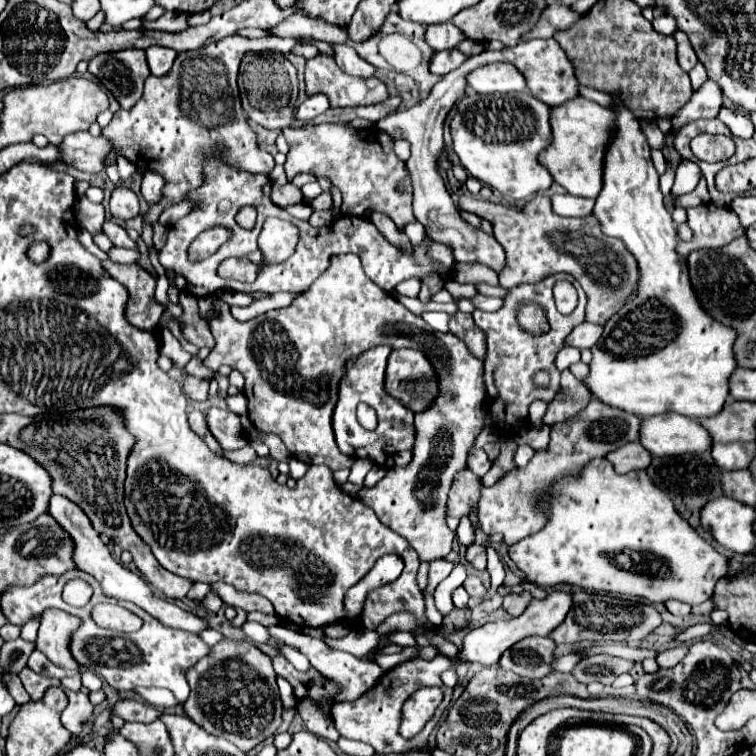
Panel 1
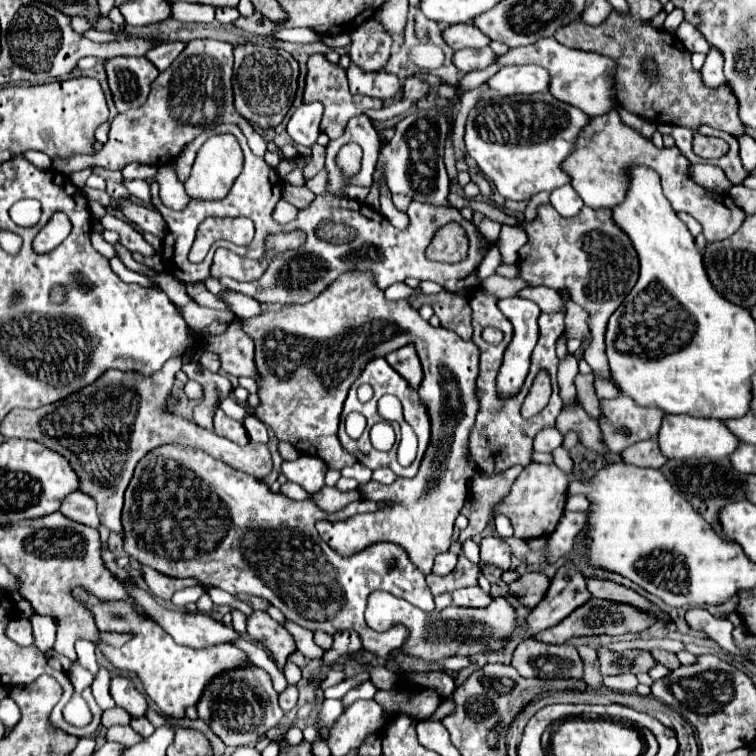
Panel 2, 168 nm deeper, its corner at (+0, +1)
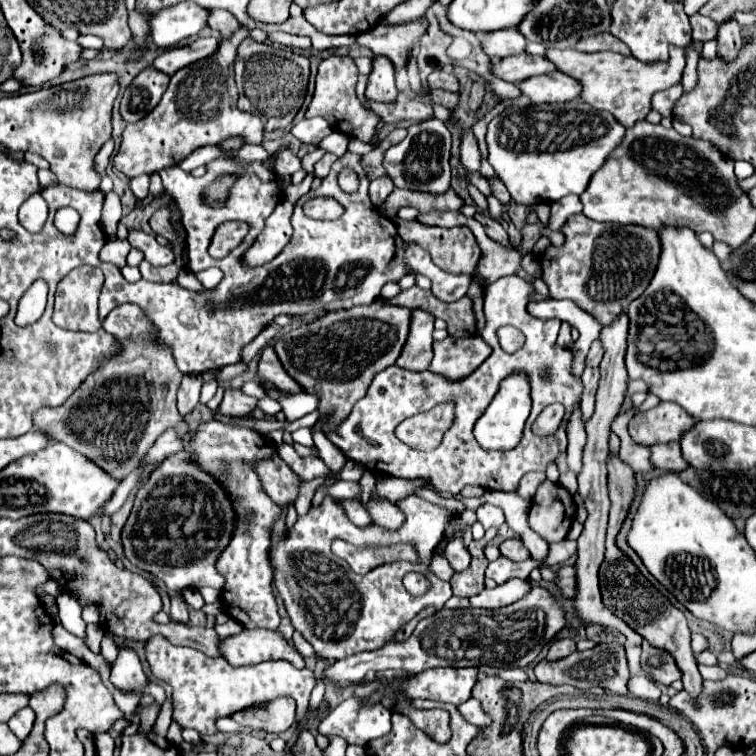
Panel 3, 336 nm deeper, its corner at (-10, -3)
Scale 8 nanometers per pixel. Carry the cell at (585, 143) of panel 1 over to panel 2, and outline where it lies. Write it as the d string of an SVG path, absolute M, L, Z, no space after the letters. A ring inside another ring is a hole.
M617 111L591 119L589 127L581 133L581 139L577 139L575 151L563 161L563 171L571 175L571 185L587 207L613 209L625 197L625 187L629 187L629 167L635 165L645 165L659 173L663 195L669 199L673 211L685 211L695 217L703 225L705 239L709 243L731 237L745 221L745 213L733 203L733 199L729 199L729 195L707 191L691 179L691 163L685 159L685 155L681 155L681 151L677 151L677 147L657 149L651 139L645 139L639 131L625 125Z

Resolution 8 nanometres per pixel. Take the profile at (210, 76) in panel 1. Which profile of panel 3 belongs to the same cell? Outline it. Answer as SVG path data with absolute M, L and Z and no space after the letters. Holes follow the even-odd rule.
M223 39L219 43L219 49L213 55L179 69L171 77L171 83L169 83L167 91L163 93L163 99L159 101L159 105L141 121L125 127L121 147L119 147L117 155L113 157L113 165L117 171L121 171L125 177L137 177L141 173L157 173L165 167L179 165L195 149L199 149L203 145L217 145L235 133L243 135L247 143L261 145L261 141L263 141L261 119L257 115L243 113L237 109L237 89L235 89L235 81L233 81L233 63L237 57L237 47L239 47L239 43L235 43L233 39Z

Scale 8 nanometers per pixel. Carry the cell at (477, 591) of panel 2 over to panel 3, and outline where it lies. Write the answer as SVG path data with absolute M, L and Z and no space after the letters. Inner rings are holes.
M509 579L503 585L497 585L495 589L483 589L479 595L471 597L471 607L481 607L481 609L499 609L505 605L515 603L529 591L529 583L523 579Z

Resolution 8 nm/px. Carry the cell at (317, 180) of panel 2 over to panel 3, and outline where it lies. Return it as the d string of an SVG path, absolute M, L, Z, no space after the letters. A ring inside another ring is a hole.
M315 149L315 151L311 151L311 153L307 153L303 159L301 159L301 165L303 165L303 169L307 171L307 173L313 173L313 165L321 159L325 155L325 151L323 149Z

